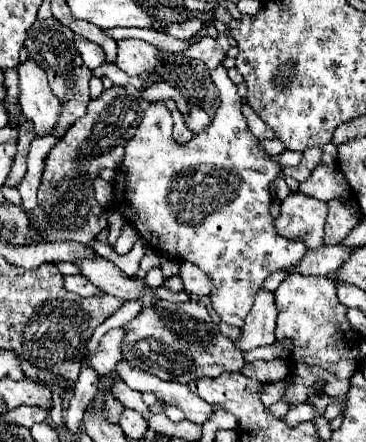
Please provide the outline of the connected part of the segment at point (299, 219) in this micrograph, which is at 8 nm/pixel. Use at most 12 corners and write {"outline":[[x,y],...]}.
{"outline":[[289,193],[275,229],[321,249],[327,201]]}

